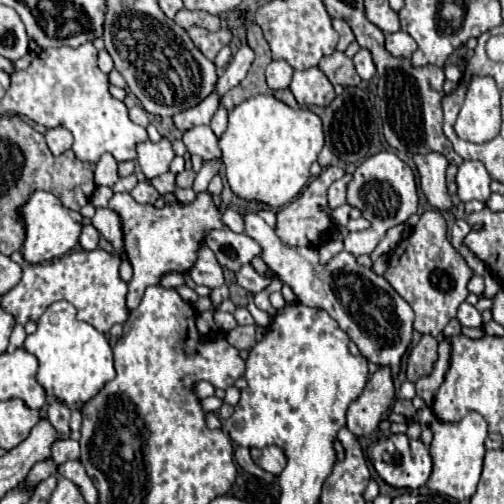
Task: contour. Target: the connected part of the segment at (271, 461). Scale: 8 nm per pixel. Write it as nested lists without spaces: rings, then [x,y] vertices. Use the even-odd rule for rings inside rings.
[[[268,445],[268,447],[262,447],[262,449],[252,449],[252,459],[258,467],[262,467],[264,471],[274,473],[274,475],[280,475],[284,465],[288,463],[288,459],[284,457],[284,451],[276,445]]]

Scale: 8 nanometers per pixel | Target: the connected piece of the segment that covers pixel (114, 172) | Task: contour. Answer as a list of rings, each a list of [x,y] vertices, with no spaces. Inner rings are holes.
[[[106,153],[104,157],[100,157],[100,161],[96,163],[96,169],[94,169],[94,177],[96,177],[96,185],[106,185],[106,187],[112,187],[116,181],[118,181],[118,169],[116,169],[116,159]]]

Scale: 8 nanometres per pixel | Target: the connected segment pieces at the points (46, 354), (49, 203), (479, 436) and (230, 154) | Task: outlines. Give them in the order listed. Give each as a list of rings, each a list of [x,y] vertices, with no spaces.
[[[68,301],[52,303],[38,321],[34,335],[26,337],[24,349],[38,357],[38,383],[58,401],[66,405],[88,403],[116,375],[112,365],[112,347],[104,333],[76,317],[74,305]]]
[[[34,191],[26,203],[20,207],[20,219],[26,229],[26,239],[22,245],[22,257],[28,263],[42,263],[54,257],[62,257],[78,243],[82,231],[82,215],[60,205],[60,199],[48,191]]]
[[[472,411],[468,413],[462,421],[458,423],[444,423],[444,421],[432,421],[432,445],[430,445],[430,455],[434,461],[432,475],[428,479],[428,487],[440,495],[446,495],[456,501],[468,501],[478,487],[480,473],[482,473],[482,459],[484,459],[484,441],[488,437],[486,431],[486,421],[480,413]]]
[[[256,95],[228,113],[228,129],[220,137],[222,159],[232,193],[272,209],[290,203],[310,181],[310,167],[324,147],[322,121],[310,109],[292,109],[274,95]]]

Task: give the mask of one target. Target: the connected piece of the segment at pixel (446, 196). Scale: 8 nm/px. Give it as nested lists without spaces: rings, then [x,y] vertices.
[[[430,153],[430,155],[416,155],[414,157],[418,175],[420,175],[420,187],[424,195],[428,197],[430,205],[436,211],[450,211],[452,209],[452,199],[446,187],[446,167],[448,161],[440,153]]]

